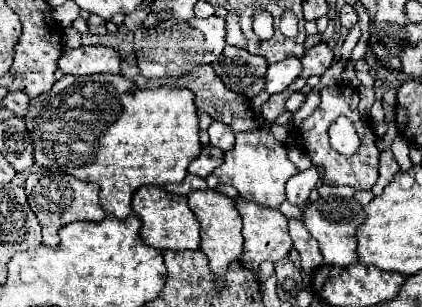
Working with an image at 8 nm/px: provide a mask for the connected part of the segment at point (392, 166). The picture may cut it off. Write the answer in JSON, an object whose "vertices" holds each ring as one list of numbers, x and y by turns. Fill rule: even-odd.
{"vertices":[[382,150,382,152,380,152,380,178,378,178,378,182,374,184,372,192,374,192,374,194,380,194,380,192,384,190,384,186,392,182,392,178,394,178,396,172,400,172,400,166,398,166,398,162,394,160,392,152,390,152,390,150]]}

